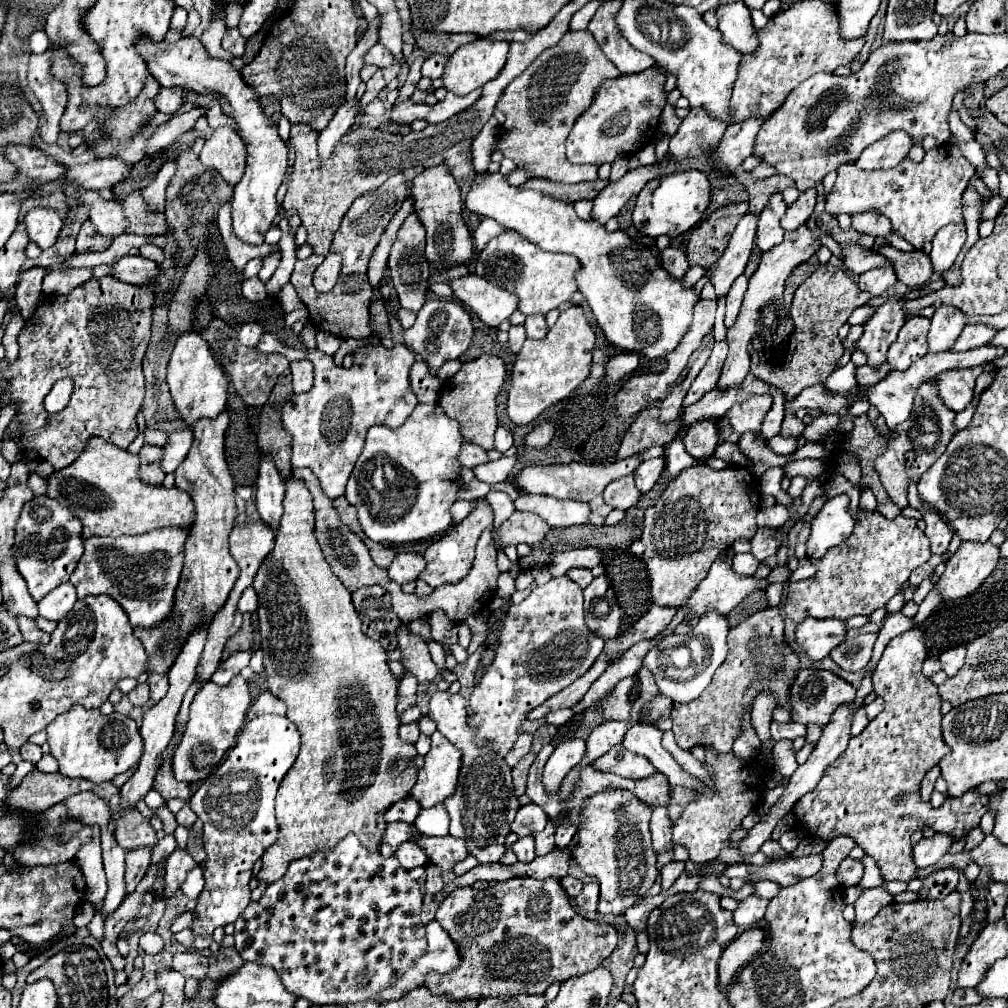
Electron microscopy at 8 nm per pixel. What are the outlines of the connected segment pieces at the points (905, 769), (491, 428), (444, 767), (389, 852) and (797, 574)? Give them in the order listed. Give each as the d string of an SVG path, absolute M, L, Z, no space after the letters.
M913 628L913 630L907 630L907 632L903 632L901 636L897 636L897 638L893 638L891 642L889 642L889 646L885 648L885 652L883 652L883 656L881 656L881 660L879 660L879 664L877 664L877 670L873 672L873 676L871 676L871 680L873 680L873 690L877 692L877 696L881 696L883 698L883 702L885 702L885 706L883 706L883 710L867 724L867 728L859 734L859 736L855 736L855 738L851 738L849 740L849 746L847 746L847 750L835 760L835 764L829 764L827 766L827 770L823 772L823 778L819 780L819 784L817 784L817 788L813 790L813 792L809 792L809 794L805 794L797 804L795 804L795 818L797 818L797 824L805 830L805 834L809 836L809 838L837 838L837 836L851 836L875 862L877 862L877 866L879 866L879 870L881 870L881 874L883 874L883 878L885 880L903 880L903 882L911 882L913 878L917 878L915 876L915 870L917 870L917 866L915 866L913 856L912 856L912 845L910 842L910 836L915 832L915 830L923 830L923 828L935 828L935 830L941 830L941 832L947 832L949 836L953 836L953 840L955 842L959 842L959 840L963 840L965 836L967 836L967 832L969 830L973 830L973 828L977 828L979 826L979 822L981 822L981 816L987 812L987 804L989 804L989 796L979 796L975 790L969 790L967 792L967 796L961 796L961 798L947 798L945 800L945 804L941 806L941 808L933 808L929 802L923 802L921 800L921 796L919 795L919 789L921 781L923 780L926 773L931 770L934 766L938 765L940 760L950 753L951 749L945 744L942 737L941 730L941 720L943 718L943 714L941 713L941 704L942 700L939 698L939 694L937 694L937 686L933 684L933 682L929 682L929 678L925 678L923 676L923 672L921 672L921 666L923 666L923 662L925 662L925 658L927 658L927 646L925 646L925 640L923 640L923 632L919 630L919 628Z
M483 354L477 360L463 362L463 368L449 378L439 396L439 406L445 410L445 414L459 422L461 436L465 442L477 444L483 450L493 448L493 436L497 430L497 396L507 380L507 366L501 358Z
M433 732L431 750L425 756L425 766L417 774L417 784L411 790L411 796L419 800L421 806L435 806L457 788L459 770L461 770L461 752L441 734Z
M387 824L387 832L383 836L383 842L379 846L379 852L383 856L393 856L395 848L399 848L399 844L415 840L415 836L419 836L419 830L411 824Z
M807 558L799 560L799 565L796 571L794 571L790 578L789 582L796 582L804 579L813 577L816 573L816 568L810 563Z

